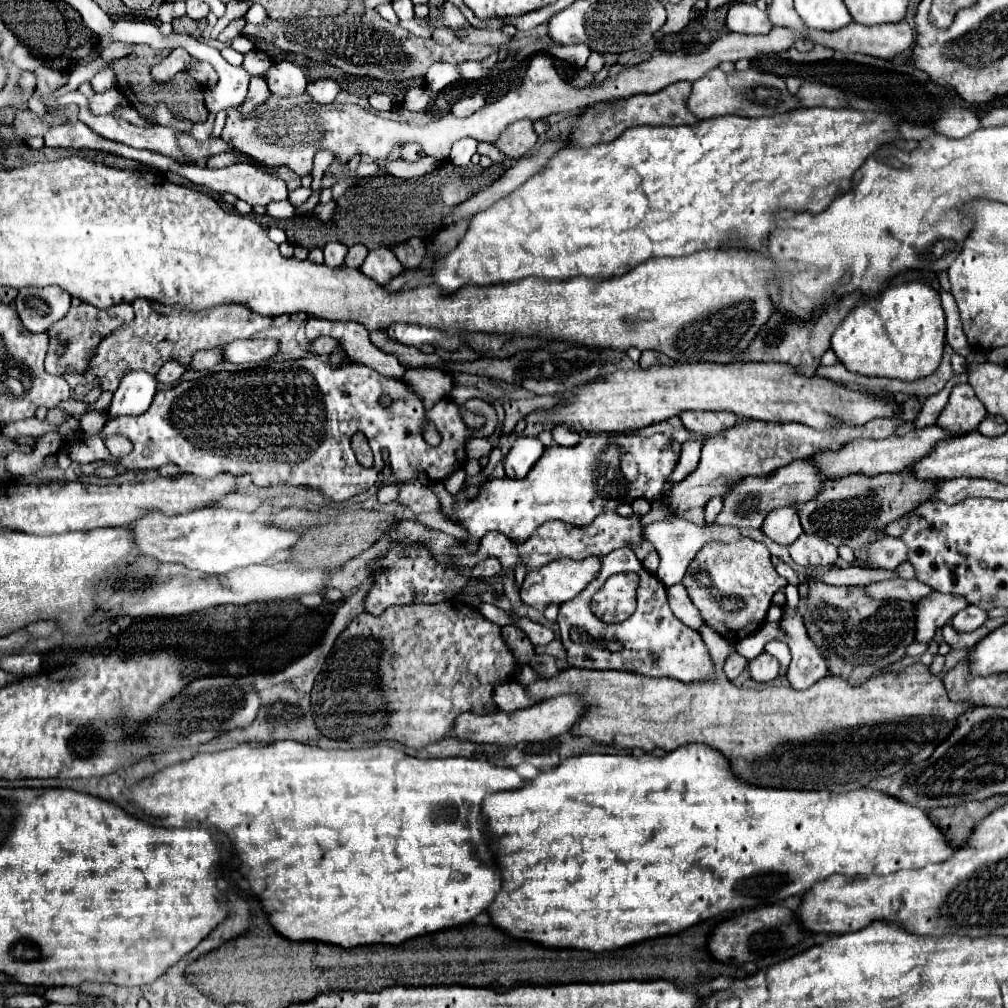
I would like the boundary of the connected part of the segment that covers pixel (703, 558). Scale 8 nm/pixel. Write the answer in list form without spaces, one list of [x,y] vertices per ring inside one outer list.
[[[740,537],[736,543],[708,541],[688,565],[682,579],[690,601],[700,611],[704,623],[736,645],[740,639],[756,633],[772,605],[772,595],[786,587],[786,579],[770,563],[770,551],[764,543]]]

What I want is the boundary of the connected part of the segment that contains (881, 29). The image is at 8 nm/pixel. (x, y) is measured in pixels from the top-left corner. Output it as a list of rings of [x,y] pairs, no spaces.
[[[850,23],[844,29],[838,31],[816,31],[816,29],[808,29],[808,37],[818,43],[818,45],[826,45],[832,47],[836,51],[842,53],[866,53],[872,57],[880,57],[880,59],[894,59],[898,55],[902,55],[904,51],[910,51],[916,43],[914,39],[914,29],[906,23],[892,23],[892,25],[874,25],[874,27],[864,27],[860,23]]]

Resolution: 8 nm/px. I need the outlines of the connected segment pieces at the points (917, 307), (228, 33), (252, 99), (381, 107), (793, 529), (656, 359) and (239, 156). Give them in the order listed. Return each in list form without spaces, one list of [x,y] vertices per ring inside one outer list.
[[[902,283],[902,285],[888,287],[878,297],[870,297],[862,305],[854,307],[848,313],[848,317],[840,323],[840,327],[834,331],[832,351],[848,371],[868,375],[868,377],[916,381],[938,369],[944,351],[944,335],[946,335],[946,321],[944,321],[944,311],[940,307],[938,293],[932,287],[922,283]]]
[[[238,17],[238,19],[234,19],[220,35],[218,35],[218,41],[222,41],[222,43],[228,43],[228,41],[232,41],[234,37],[238,37],[240,33],[242,33],[242,29],[244,29],[244,25],[246,25],[246,19],[244,17]]]
[[[252,77],[252,79],[250,79],[248,95],[246,95],[244,103],[240,105],[240,111],[242,111],[244,115],[248,115],[248,111],[250,111],[252,107],[256,107],[256,105],[262,105],[262,103],[268,99],[268,95],[270,95],[270,89],[268,89],[264,77]]]
[[[370,95],[368,101],[370,101],[370,105],[376,111],[390,111],[392,109],[392,103],[390,103],[390,97],[388,95]]]
[[[778,507],[768,513],[762,523],[762,531],[780,545],[792,545],[802,535],[798,511],[794,507]]]
[[[642,351],[642,357],[640,357],[640,367],[646,369],[646,367],[652,367],[652,365],[672,365],[674,361],[668,359],[668,355],[660,353],[660,351]]]
[[[228,151],[228,153],[220,153],[220,155],[210,157],[206,167],[208,169],[222,169],[222,167],[230,167],[230,165],[236,165],[236,163],[244,163],[244,153]]]

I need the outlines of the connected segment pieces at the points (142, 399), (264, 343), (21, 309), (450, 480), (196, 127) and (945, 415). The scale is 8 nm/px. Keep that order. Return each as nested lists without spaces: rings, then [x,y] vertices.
[[[146,371],[128,373],[114,393],[112,409],[108,409],[108,415],[120,417],[120,415],[140,415],[148,411],[156,395],[156,387],[158,381],[154,375],[148,375]]]
[[[234,339],[222,347],[224,361],[230,363],[258,363],[278,351],[274,339]]]
[[[56,285],[24,287],[18,291],[14,307],[22,319],[24,329],[32,333],[42,333],[68,313],[70,299],[72,297]]]
[[[456,469],[452,475],[448,475],[442,483],[444,483],[444,487],[446,487],[446,491],[450,493],[450,495],[458,495],[460,491],[462,491],[462,487],[464,487],[464,479],[466,479],[466,473],[464,473],[464,469]]]
[[[210,115],[206,123],[194,123],[194,125],[190,127],[190,135],[196,140],[209,139],[212,131],[212,121],[214,121],[214,115]]]
[[[958,383],[952,387],[950,393],[950,401],[944,407],[944,411],[940,413],[936,425],[962,435],[962,431],[970,433],[974,429],[978,429],[980,421],[986,417],[986,407],[982,407],[982,403],[978,401],[978,397],[974,395],[972,387],[968,383]]]

